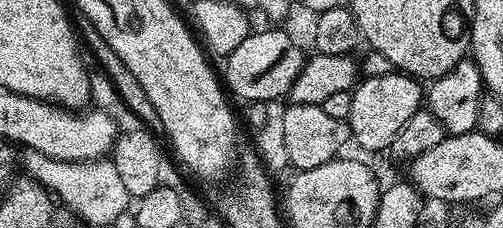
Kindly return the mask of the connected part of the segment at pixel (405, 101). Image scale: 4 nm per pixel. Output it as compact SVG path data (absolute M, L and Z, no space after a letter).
M386 71L379 77L359 80L352 92L352 111L350 112L350 132L353 144L362 149L389 150L392 139L400 135L400 127L416 115L423 104L424 89L415 78L401 71Z

